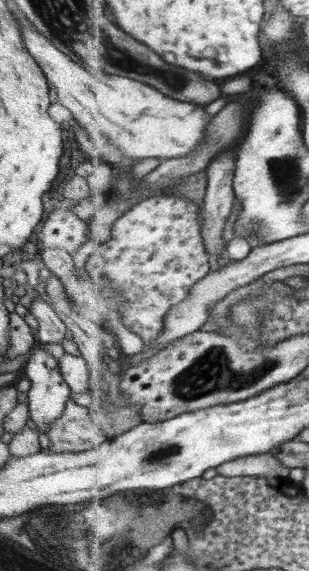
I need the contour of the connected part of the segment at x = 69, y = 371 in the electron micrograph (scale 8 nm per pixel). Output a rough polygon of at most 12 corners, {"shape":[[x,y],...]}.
{"shape":[[70,348],[59,370],[72,393],[91,392],[86,360]]}

